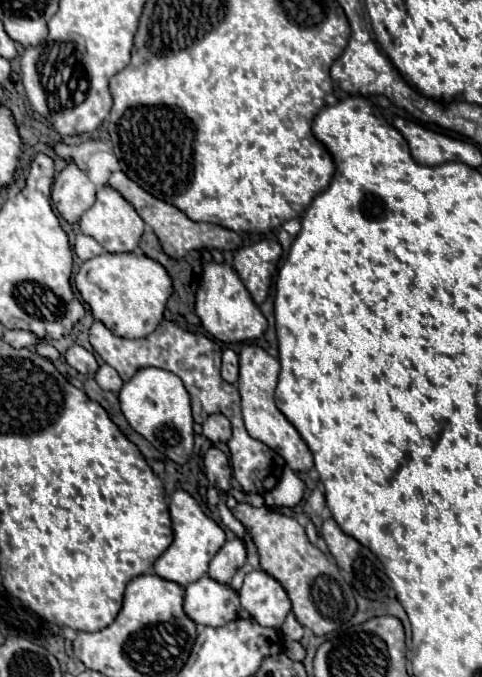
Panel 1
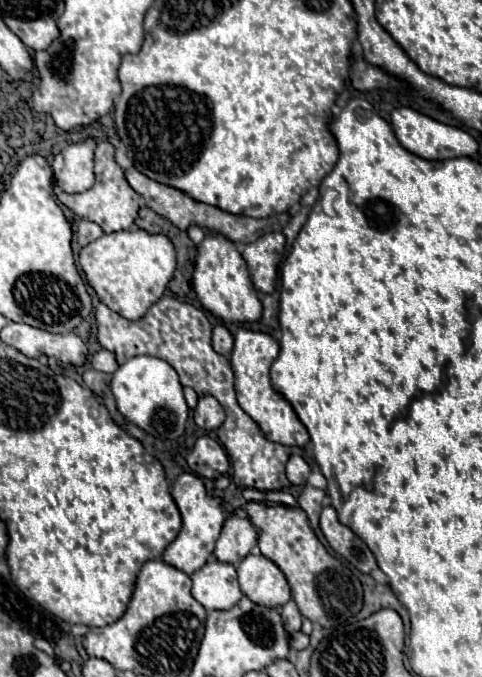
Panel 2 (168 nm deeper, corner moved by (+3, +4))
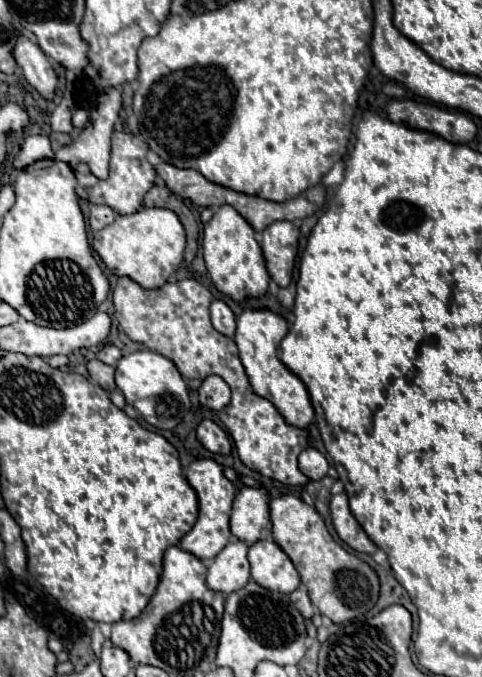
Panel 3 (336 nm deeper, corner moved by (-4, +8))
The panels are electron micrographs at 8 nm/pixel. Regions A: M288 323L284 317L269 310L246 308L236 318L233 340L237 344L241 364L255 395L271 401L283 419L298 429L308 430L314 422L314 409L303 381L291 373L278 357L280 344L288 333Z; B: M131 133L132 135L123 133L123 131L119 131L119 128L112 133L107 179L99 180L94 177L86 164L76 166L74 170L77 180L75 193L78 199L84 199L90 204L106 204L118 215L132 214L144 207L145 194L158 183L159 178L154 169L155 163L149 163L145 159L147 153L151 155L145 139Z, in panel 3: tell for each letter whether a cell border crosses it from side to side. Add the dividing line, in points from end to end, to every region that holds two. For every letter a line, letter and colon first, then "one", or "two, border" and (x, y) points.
A: one
B: one

